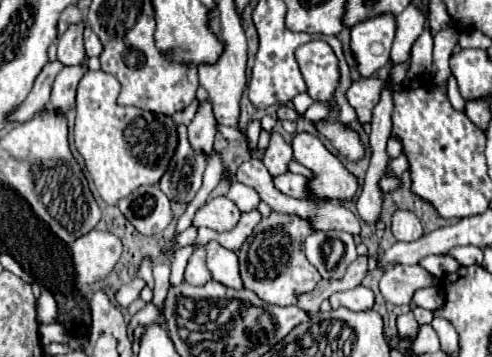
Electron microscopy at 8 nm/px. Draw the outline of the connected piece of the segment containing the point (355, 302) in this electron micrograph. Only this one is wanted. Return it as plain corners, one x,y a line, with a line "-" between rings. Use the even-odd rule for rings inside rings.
356,286
352,290
346,290
346,292
334,292
330,296
330,306
332,308
348,308
348,310
354,310
354,312
364,312
364,310
370,310
374,306
374,294
370,288
364,288
364,286

